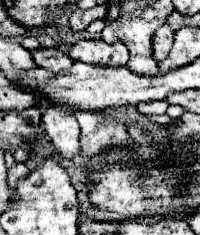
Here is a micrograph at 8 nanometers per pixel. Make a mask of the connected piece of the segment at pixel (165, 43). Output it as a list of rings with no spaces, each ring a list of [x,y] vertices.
[[[160,26],[154,36],[152,36],[152,56],[154,60],[164,60],[172,48],[172,40],[174,40],[174,32],[170,32],[170,28]]]

